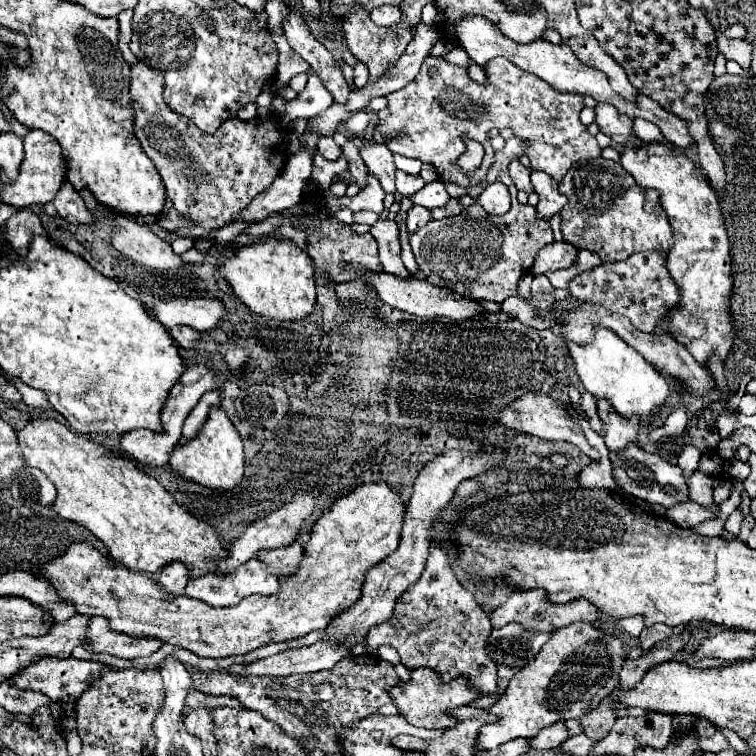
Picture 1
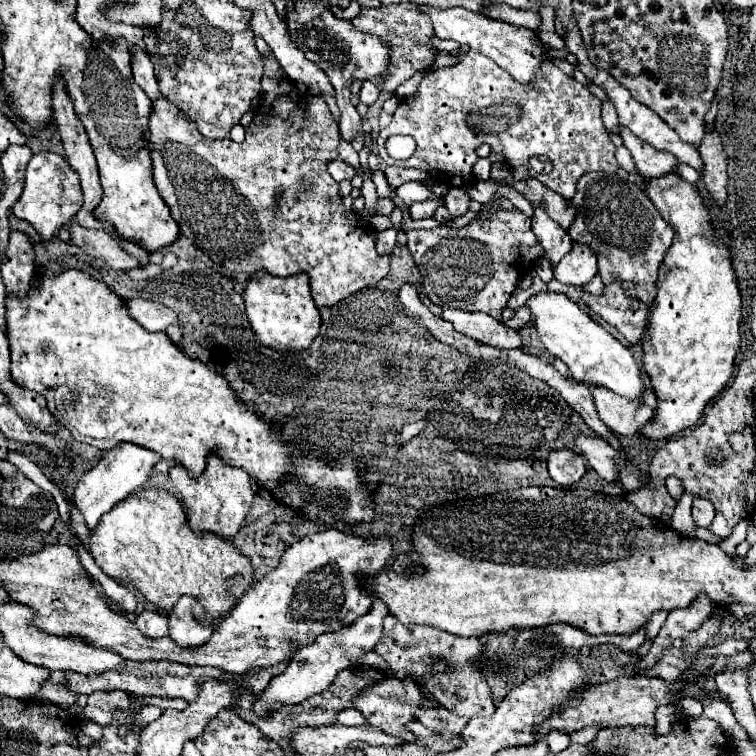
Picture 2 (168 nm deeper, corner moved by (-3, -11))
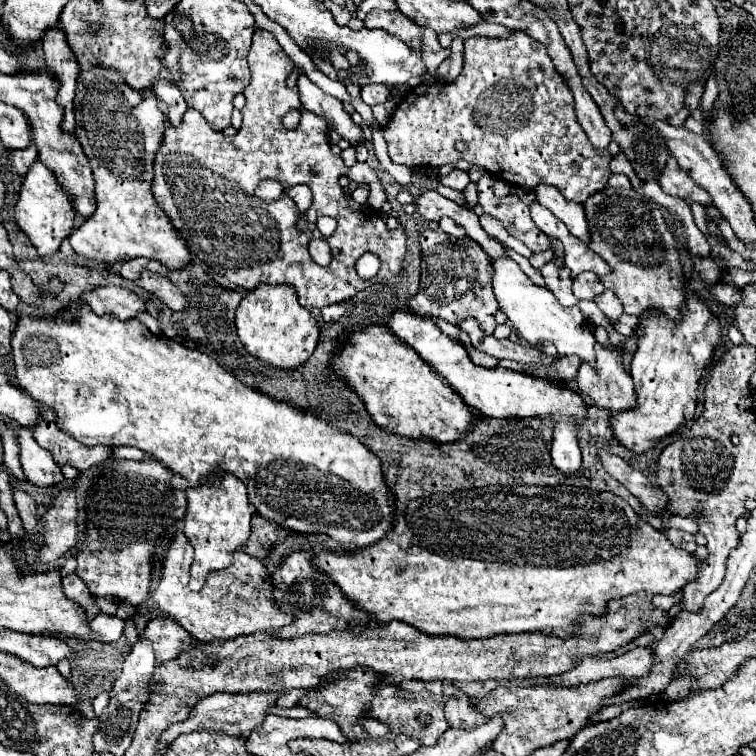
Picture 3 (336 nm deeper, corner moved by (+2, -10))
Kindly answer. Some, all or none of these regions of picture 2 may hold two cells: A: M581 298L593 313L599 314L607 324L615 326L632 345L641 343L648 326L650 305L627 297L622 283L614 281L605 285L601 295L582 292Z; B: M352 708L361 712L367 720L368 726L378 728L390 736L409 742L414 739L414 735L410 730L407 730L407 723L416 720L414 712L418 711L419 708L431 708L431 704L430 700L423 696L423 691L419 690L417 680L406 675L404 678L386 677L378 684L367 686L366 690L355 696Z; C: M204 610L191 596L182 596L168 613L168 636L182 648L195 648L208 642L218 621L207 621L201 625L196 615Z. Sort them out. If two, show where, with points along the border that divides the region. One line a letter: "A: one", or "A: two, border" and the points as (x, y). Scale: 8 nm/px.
A: one
B: one
C: one

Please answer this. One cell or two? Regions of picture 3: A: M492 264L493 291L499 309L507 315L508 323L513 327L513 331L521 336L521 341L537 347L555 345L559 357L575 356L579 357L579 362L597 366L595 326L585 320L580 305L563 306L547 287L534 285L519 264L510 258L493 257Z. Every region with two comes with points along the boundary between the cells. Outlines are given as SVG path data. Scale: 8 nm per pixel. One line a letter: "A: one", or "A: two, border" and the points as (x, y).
A: one

